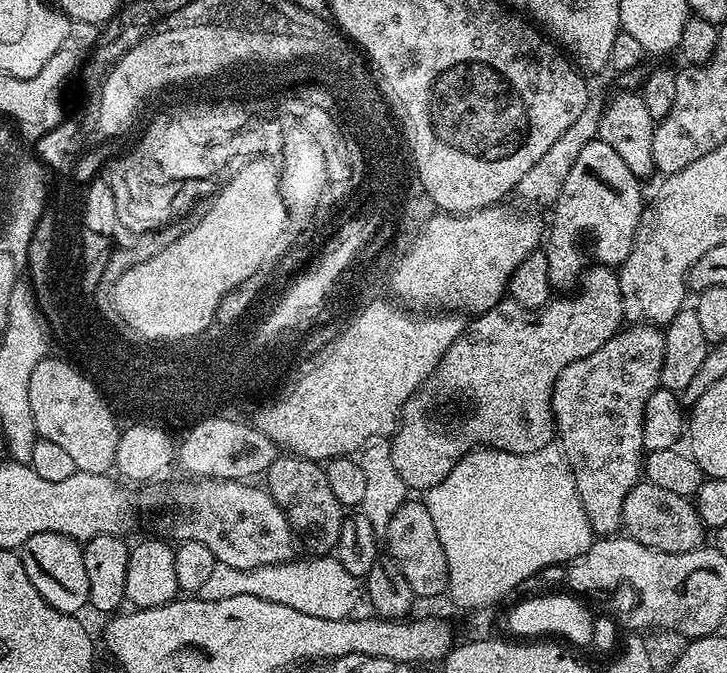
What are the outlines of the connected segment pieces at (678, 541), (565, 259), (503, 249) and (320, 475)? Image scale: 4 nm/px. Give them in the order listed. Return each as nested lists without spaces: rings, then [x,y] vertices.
[[[647,482],[635,484],[624,499],[622,518],[627,535],[659,552],[689,552],[705,543],[706,529],[695,503],[689,497],[662,490],[662,486]]]
[[[599,138],[578,154],[551,209],[552,233],[547,233],[546,251],[553,289],[571,289],[595,264],[623,264],[633,250],[636,227],[646,207],[645,197],[640,197],[640,184],[630,166],[618,158],[618,150]]]
[[[507,203],[489,204],[487,208],[480,208],[477,212],[465,212],[463,214],[442,214],[438,220],[432,221],[431,227],[423,232],[423,239],[419,243],[415,243],[410,255],[407,259],[403,259],[399,269],[395,274],[396,292],[400,293],[405,299],[409,299],[409,303],[415,303],[421,307],[455,307],[458,312],[463,314],[479,314],[490,310],[494,305],[505,299],[506,289],[508,287],[508,279],[514,274],[514,270],[518,270],[518,262],[522,262],[522,258],[526,258],[531,252],[537,251],[542,244],[542,232],[540,236],[540,224],[532,216],[519,216],[512,208],[507,208]]]
[[[291,454],[277,455],[266,473],[266,487],[276,505],[283,510],[292,527],[292,534],[305,553],[313,557],[327,556],[338,542],[338,530],[342,530],[345,509],[330,490],[327,471],[315,460],[301,460]]]

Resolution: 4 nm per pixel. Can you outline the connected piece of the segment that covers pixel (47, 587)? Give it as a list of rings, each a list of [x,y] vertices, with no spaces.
[[[53,532],[34,534],[34,538],[26,538],[26,542],[18,549],[18,555],[30,582],[34,582],[34,590],[38,590],[38,594],[42,594],[42,598],[46,598],[54,610],[76,614],[80,607],[88,604],[90,581],[86,578],[81,541]]]

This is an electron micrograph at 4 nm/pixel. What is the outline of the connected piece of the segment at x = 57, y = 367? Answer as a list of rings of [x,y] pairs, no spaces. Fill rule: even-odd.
[[[52,359],[38,362],[34,374],[30,374],[30,414],[34,414],[37,437],[62,446],[77,472],[111,473],[121,434],[121,429],[116,428],[117,417],[105,412],[97,399],[96,384],[75,363]]]

